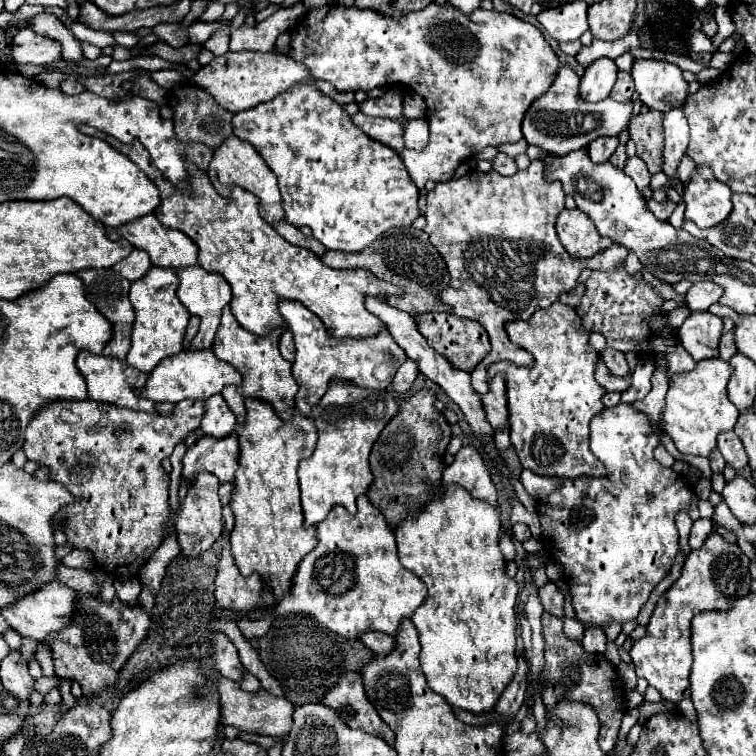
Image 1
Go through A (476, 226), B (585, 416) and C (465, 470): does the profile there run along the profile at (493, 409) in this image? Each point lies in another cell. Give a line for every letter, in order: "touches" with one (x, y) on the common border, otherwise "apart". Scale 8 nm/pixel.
A: touches (487, 386)
B: touches (505, 393)
C: apart

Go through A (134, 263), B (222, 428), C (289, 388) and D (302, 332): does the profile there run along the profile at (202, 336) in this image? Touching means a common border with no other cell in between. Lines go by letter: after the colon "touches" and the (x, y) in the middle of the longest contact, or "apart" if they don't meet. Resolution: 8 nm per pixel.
A: apart
B: apart
C: touches (219, 325)
D: apart

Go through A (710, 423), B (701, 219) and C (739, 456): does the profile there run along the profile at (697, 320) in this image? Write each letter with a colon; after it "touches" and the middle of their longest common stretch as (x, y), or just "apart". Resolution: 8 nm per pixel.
A: touches (707, 359)
B: apart
C: apart

